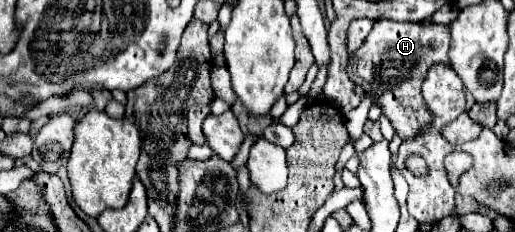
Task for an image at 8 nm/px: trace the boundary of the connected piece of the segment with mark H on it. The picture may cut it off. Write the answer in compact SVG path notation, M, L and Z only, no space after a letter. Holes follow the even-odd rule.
M377 20L371 34L363 42L363 46L351 56L371 56L371 60L349 60L355 68L373 68L377 64L377 90L383 92L385 88L385 106L383 114L391 120L393 128L399 132L403 140L415 136L419 126L429 124L429 110L425 108L425 100L421 96L421 84L425 80L425 72L431 64L443 62L447 64L447 50L449 50L449 30L447 26L421 26L413 22L391 22L391 20ZM385 68L385 86L379 70Z

